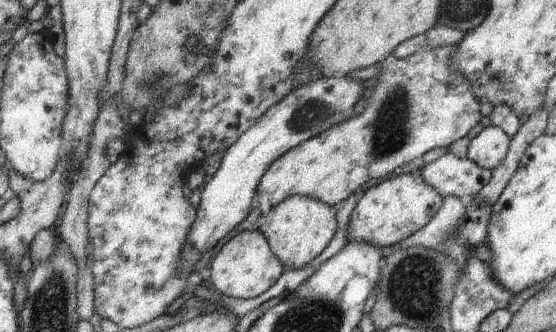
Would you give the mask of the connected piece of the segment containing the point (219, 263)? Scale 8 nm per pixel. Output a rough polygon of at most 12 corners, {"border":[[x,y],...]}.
{"border":[[261,230],[232,237],[211,260],[218,292],[254,299],[284,269]]}

